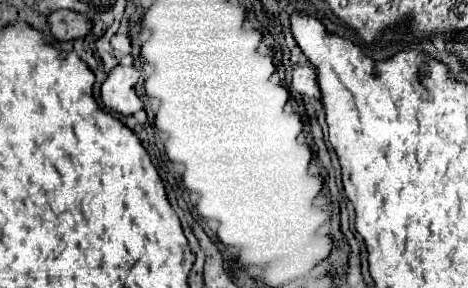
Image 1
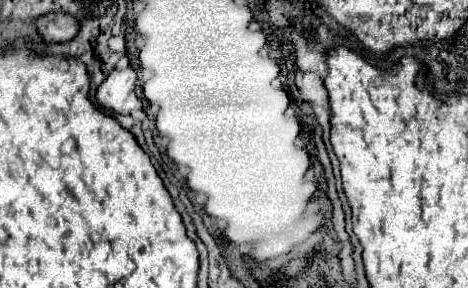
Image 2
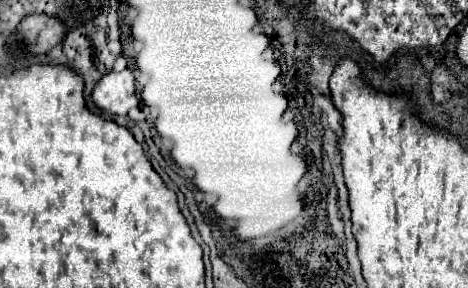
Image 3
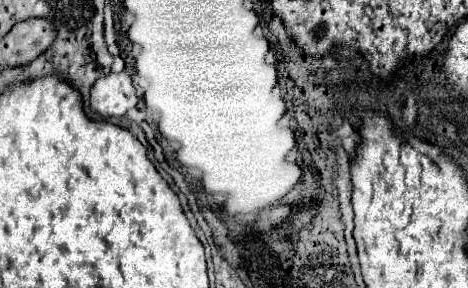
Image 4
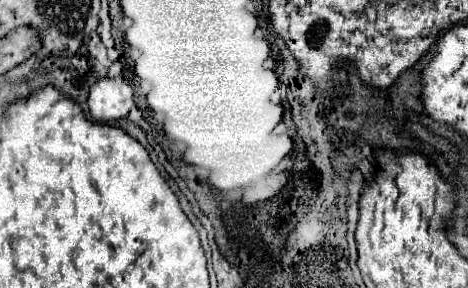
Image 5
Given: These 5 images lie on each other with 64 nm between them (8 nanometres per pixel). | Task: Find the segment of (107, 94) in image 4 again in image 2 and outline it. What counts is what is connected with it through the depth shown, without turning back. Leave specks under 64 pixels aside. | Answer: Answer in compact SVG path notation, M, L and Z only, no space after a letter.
M132 68L112 70L108 78L98 86L96 100L98 104L112 114L130 114L136 108L142 108L140 98L134 92L136 72Z

